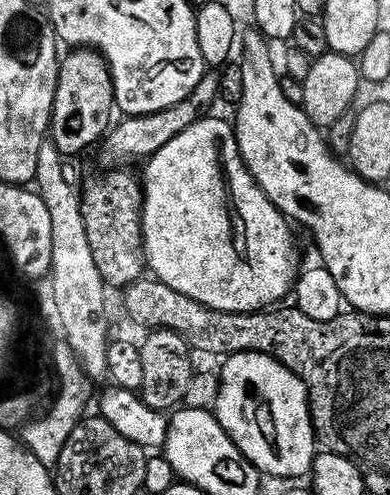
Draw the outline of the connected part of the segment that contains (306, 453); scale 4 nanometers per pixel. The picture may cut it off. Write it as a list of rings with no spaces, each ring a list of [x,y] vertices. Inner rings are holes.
[[[231,354],[225,359],[220,373],[220,385],[216,401],[216,417],[220,425],[226,430],[226,435],[236,444],[236,448],[241,452],[247,462],[251,462],[263,475],[271,474],[274,478],[302,478],[311,473],[314,469],[314,459],[316,457],[316,439],[314,436],[314,421],[310,419],[310,399],[306,396],[306,386],[301,382],[287,366],[282,366],[275,358],[270,358],[266,354]]]

